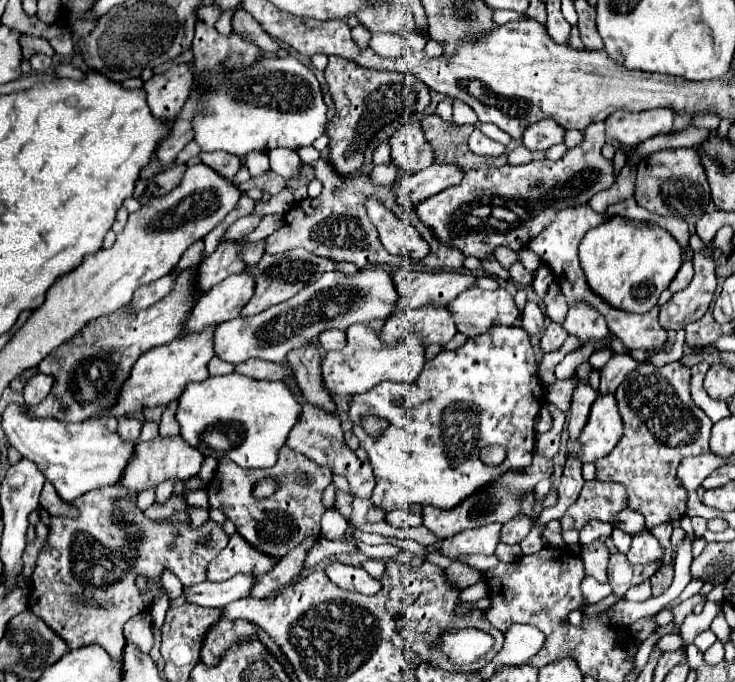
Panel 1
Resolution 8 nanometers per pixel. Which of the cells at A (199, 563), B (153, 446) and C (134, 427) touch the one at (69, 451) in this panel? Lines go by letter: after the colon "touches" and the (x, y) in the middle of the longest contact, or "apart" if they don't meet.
A: touches (92, 489)
B: touches (128, 462)
C: touches (124, 439)

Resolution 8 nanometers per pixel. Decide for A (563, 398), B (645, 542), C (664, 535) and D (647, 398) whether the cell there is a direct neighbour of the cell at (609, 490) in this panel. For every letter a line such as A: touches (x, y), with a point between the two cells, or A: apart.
A: apart
B: apart
C: apart
D: touches (618, 482)

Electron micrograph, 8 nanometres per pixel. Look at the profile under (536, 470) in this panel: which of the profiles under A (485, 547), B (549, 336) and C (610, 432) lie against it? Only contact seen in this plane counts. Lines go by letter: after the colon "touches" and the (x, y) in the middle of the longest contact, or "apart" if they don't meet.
A: touches (472, 527)
B: apart
C: apart

